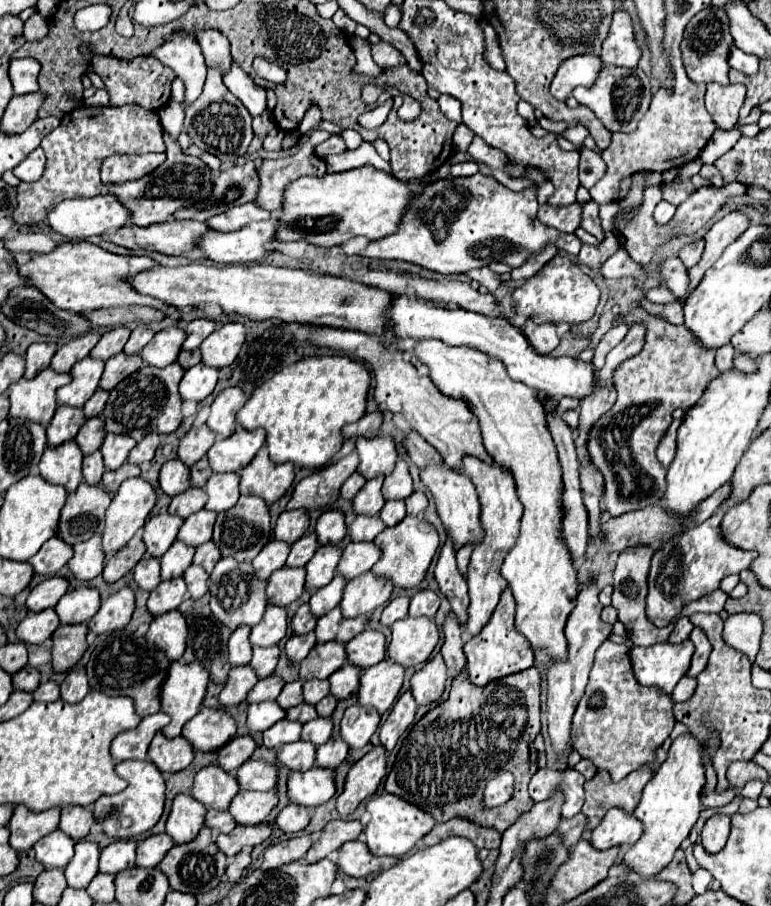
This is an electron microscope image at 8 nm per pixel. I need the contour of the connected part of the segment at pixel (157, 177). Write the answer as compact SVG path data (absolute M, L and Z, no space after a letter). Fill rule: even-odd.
M167 142L167 160L155 168L151 174L133 180L133 182L125 182L125 184L111 184L107 186L109 194L113 194L129 212L131 224L137 226L149 226L149 224L157 224L157 222L167 222L171 220L171 214L177 208L183 206L191 206L203 198L207 198L207 194L211 194L211 170L193 156L185 156L181 152L179 142ZM151 182L151 186L149 186Z

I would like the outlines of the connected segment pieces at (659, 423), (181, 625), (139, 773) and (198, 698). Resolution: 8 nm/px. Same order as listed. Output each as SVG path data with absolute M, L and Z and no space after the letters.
M639 306L629 312L627 324L631 326L639 314L647 318L647 342L635 358L623 362L623 366L619 366L615 372L619 398L613 408L603 414L599 422L595 422L587 438L591 464L603 476L605 486L601 510L607 516L621 516L625 512L647 508L659 502L665 486L665 468L655 456L659 438L663 438L665 430L669 428L673 410L693 408L707 390L705 386L709 386L713 378L721 376L721 372L713 368L715 352L699 350L685 326L673 326L657 316L647 314Z
M179 610L155 616L147 632L147 640L155 642L155 646L159 646L171 660L179 660L183 656L185 638L187 638L187 622Z
M125 760L115 766L117 774L129 782L129 786L113 796L103 796L95 802L93 812L99 824L103 824L105 834L111 838L133 838L145 830L151 830L165 808L165 780L157 766L149 760Z
M173 662L167 674L167 680L161 688L161 710L171 716L171 722L163 730L167 738L181 736L181 728L187 720L191 720L205 698L209 682L209 670L193 664Z

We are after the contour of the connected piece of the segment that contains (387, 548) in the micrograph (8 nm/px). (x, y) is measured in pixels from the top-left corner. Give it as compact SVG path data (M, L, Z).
M405 516L397 526L393 528L385 528L377 538L375 544L383 550L381 560L373 566L373 572L381 578L391 580L395 586L403 586L403 588L413 588L417 584L421 584L421 580L427 574L427 568L439 548L439 536L437 530L433 528L433 524L429 524L427 520L419 520L417 516Z

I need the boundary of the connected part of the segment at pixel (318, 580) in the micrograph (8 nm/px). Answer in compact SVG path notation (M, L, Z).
M325 544L315 552L315 558L307 562L307 588L323 588L329 584L335 576L337 562L341 558L341 546L339 544Z

